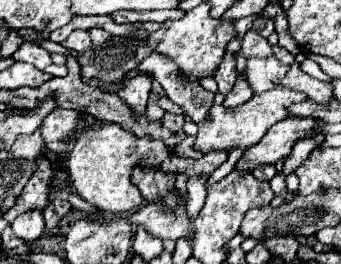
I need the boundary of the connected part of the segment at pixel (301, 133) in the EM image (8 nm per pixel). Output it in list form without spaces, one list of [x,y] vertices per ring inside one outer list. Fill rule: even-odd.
[[[293,117],[291,121],[281,121],[279,125],[275,125],[275,129],[271,129],[267,133],[267,137],[263,137],[263,141],[259,141],[259,145],[245,149],[245,153],[237,161],[235,169],[253,171],[259,165],[275,164],[289,155],[289,151],[297,139],[307,137],[315,129],[317,129],[317,123],[311,117],[307,117],[307,119]]]

